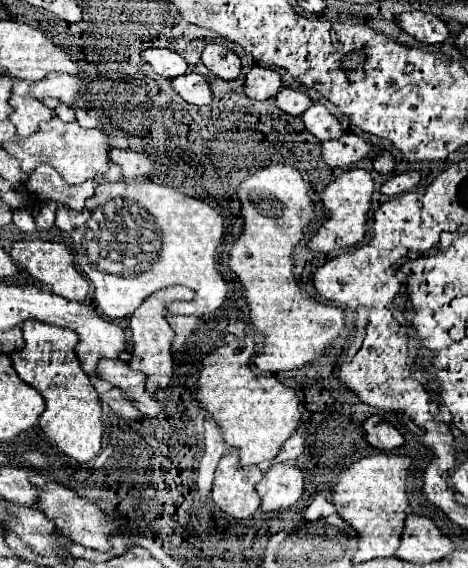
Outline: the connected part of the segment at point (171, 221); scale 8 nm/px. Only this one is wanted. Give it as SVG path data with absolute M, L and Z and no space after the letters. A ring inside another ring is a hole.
M116 181L116 183L104 183L96 187L94 197L88 199L86 207L82 211L58 207L56 211L56 227L64 233L68 233L74 253L76 267L80 273L84 273L92 283L94 283L94 299L96 305L102 309L104 317L116 321L116 319L126 319L138 303L142 303L150 293L170 287L170 285L184 285L194 291L192 301L172 301L170 303L170 313L172 315L204 315L204 313L214 313L216 309L222 307L226 299L226 283L216 267L214 251L218 247L218 241L224 233L224 219L208 205L208 201L202 199L192 199L178 189L172 187L162 187L152 181ZM102 205L114 207L112 213L118 217L116 219L116 233L110 241L102 243Z

